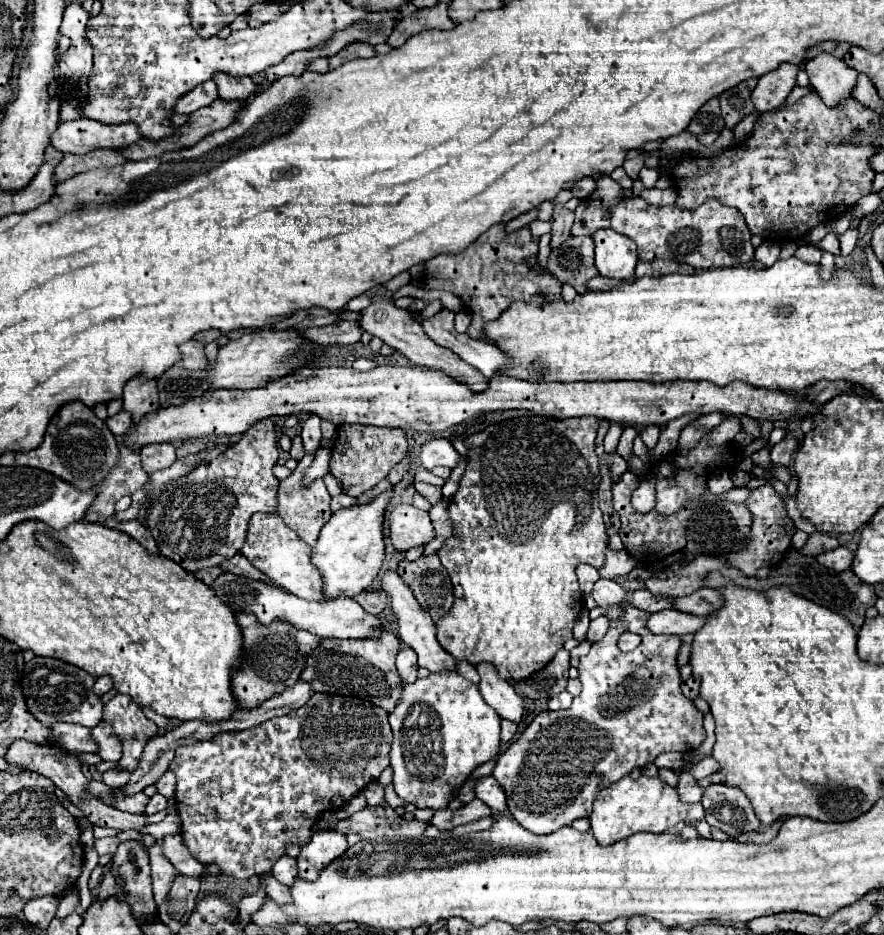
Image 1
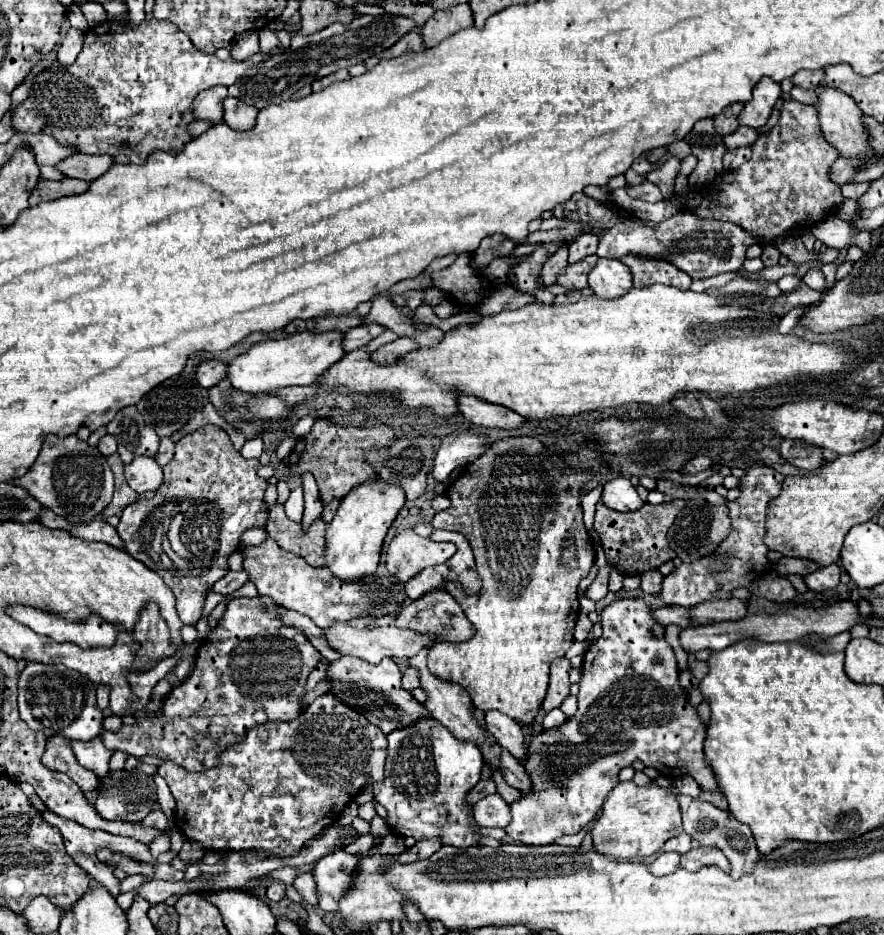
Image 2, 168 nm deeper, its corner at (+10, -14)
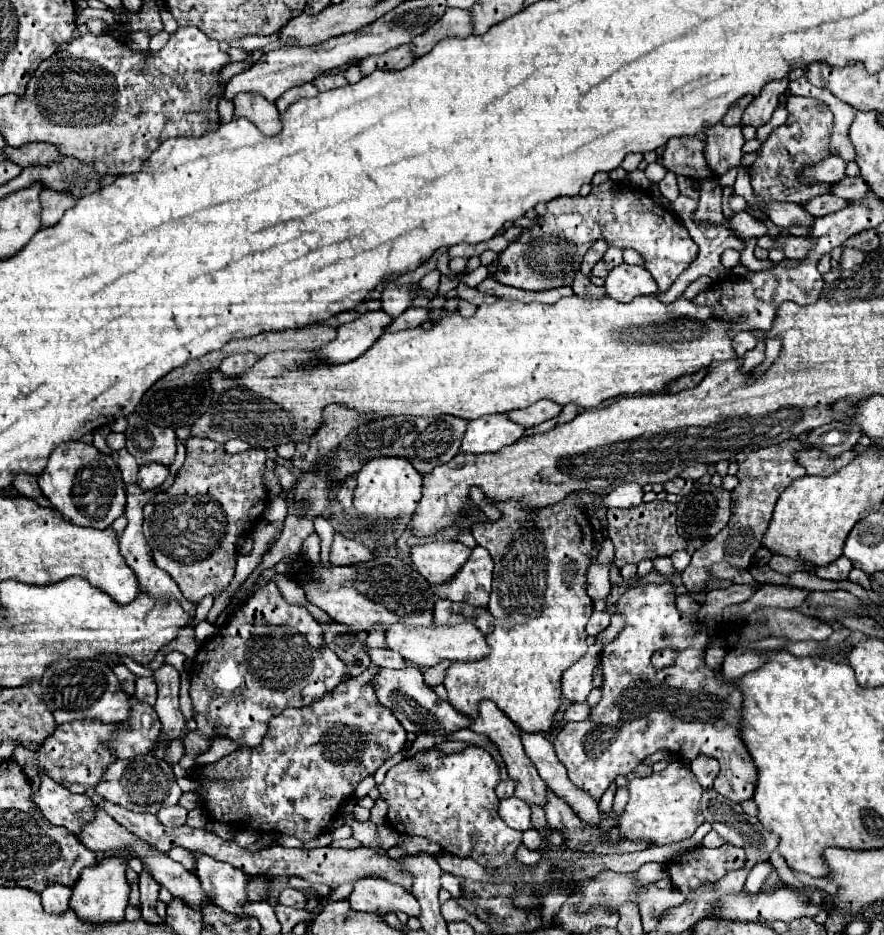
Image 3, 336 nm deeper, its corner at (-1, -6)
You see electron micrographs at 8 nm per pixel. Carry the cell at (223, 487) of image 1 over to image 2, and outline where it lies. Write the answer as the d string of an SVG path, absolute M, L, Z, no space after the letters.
M208 424L208 426L204 426L204 428L200 428L200 430L192 432L192 434L186 434L186 436L176 444L176 454L174 454L174 458L164 466L164 482L162 482L160 488L156 490L154 498L150 498L150 500L146 500L146 498L144 498L144 500L138 500L138 502L134 502L134 504L130 504L130 506L126 506L126 508L122 510L120 524L118 524L116 530L118 530L120 538L124 540L126 552L128 552L132 558L140 560L140 562L146 564L150 570L154 570L156 574L160 574L160 576L164 578L164 582L170 586L170 590L172 590L174 596L176 596L176 610L178 610L178 616L180 616L180 620L182 620L184 624L196 624L196 622L200 620L202 608L204 608L204 602L206 602L206 594L208 594L208 590L210 590L220 578L226 576L226 572L228 572L228 556L230 556L232 552L238 550L242 532L248 530L248 528L264 526L266 520L268 520L268 514L264 512L264 492L266 492L268 482L266 482L264 478L258 478L258 474L256 474L258 466L260 466L260 462L258 462L256 458L246 460L246 458L240 456L240 452L232 446L228 434L226 434L222 428Z

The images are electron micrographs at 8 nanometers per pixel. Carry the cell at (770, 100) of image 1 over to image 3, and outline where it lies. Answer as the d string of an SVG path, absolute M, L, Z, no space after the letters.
M789 78L773 80L767 86L763 86L761 94L745 108L743 124L751 124L755 128L763 126L771 118L773 110L779 106L779 96L787 90L787 86L789 86Z

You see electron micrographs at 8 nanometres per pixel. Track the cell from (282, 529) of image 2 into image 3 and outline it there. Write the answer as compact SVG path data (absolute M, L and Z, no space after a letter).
M335 532L333 544L331 544L331 554L329 554L329 562L333 566L347 566L347 564L355 564L355 562L367 562L371 558L375 558L375 554L365 544L349 538L343 532Z

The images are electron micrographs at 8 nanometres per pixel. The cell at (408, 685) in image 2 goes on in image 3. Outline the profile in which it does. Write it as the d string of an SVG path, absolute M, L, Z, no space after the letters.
M439 662L439 666L431 666L431 668L423 670L425 682L427 682L429 686L437 686L437 684L441 684L443 678L445 678L445 668L447 668L449 664L451 664L451 662Z

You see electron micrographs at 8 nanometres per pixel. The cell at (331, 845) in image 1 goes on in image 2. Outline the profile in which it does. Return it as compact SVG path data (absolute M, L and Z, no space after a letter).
M336 850L316 862L314 880L318 886L318 908L324 912L338 912L338 900L352 888L358 872L358 858Z

